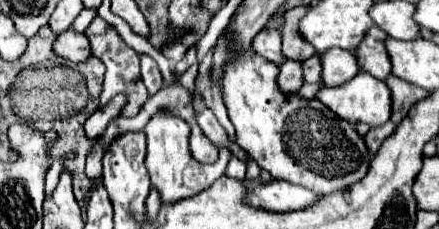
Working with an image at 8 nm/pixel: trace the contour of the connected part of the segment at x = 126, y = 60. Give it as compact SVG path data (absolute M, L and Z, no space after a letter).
M95 16L95 20L93 20L93 22L89 24L89 28L85 30L85 34L87 34L89 42L91 42L91 52L93 52L93 56L97 56L97 58L107 66L105 82L103 82L103 94L101 94L99 106L105 106L115 94L121 94L121 92L123 92L123 94L127 94L129 102L127 102L127 106L121 110L121 116L125 116L125 118L137 116L139 110L143 108L143 104L145 104L148 95L145 86L143 86L143 80L141 80L141 72L139 72L139 54L137 54L133 48L129 48L129 46L121 40L121 36L117 34L117 30L115 30L111 24L107 24L103 18L99 18L99 16Z

